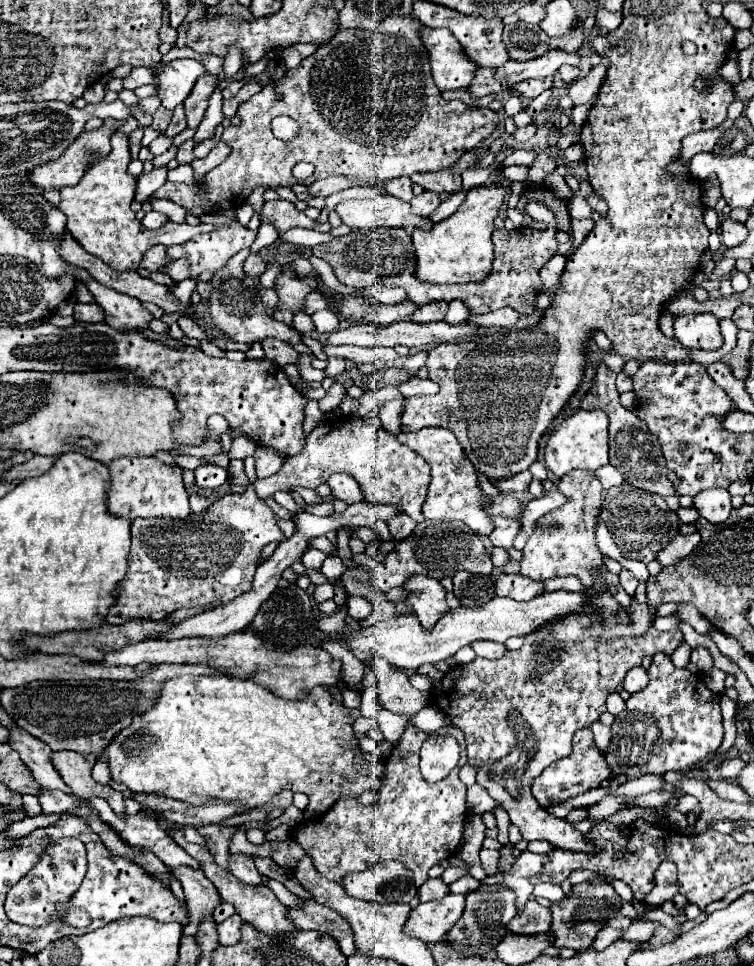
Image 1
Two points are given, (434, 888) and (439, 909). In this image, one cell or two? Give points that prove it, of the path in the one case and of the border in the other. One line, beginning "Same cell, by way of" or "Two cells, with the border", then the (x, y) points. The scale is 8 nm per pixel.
Two cells, with the border (421, 903), (431, 902), (434, 900), (441, 900), (442, 898), (444, 898), (444, 896), (447, 896), (449, 893)

